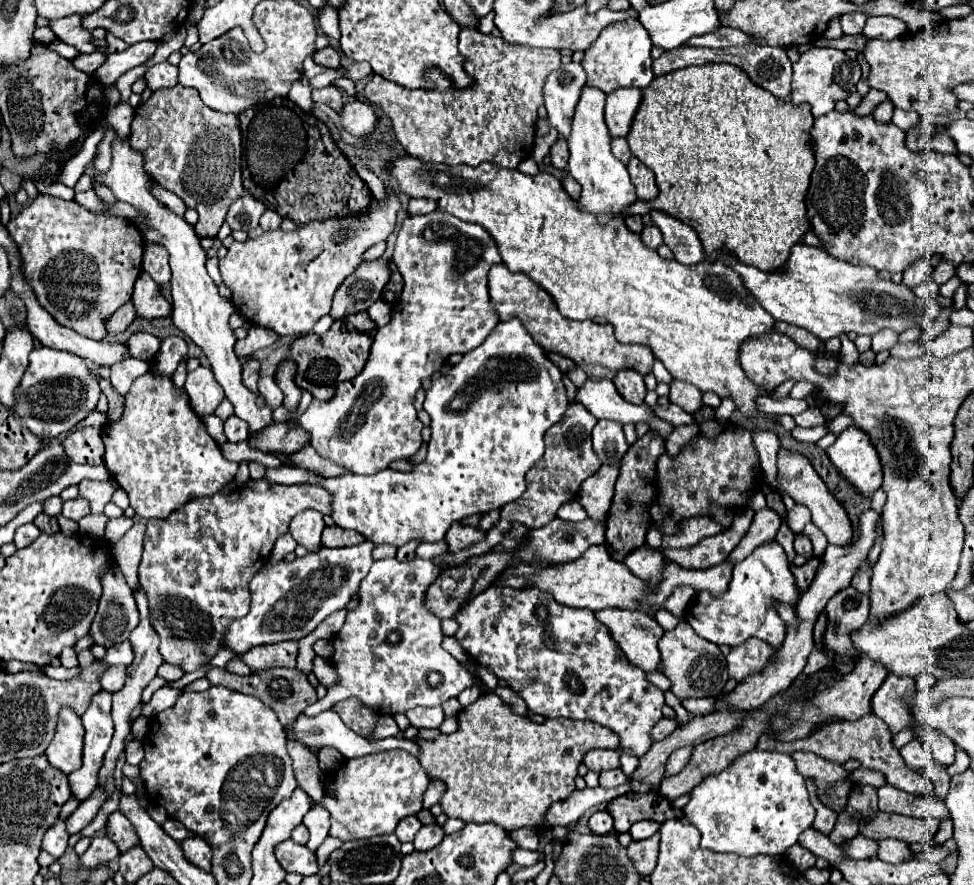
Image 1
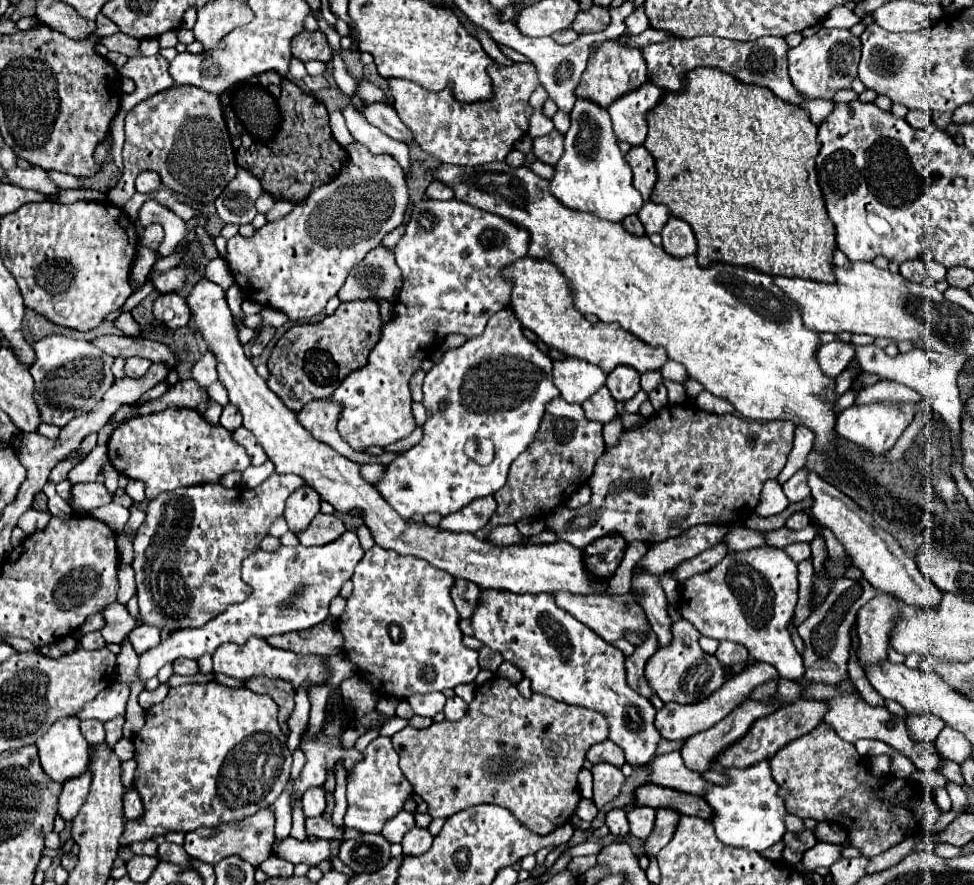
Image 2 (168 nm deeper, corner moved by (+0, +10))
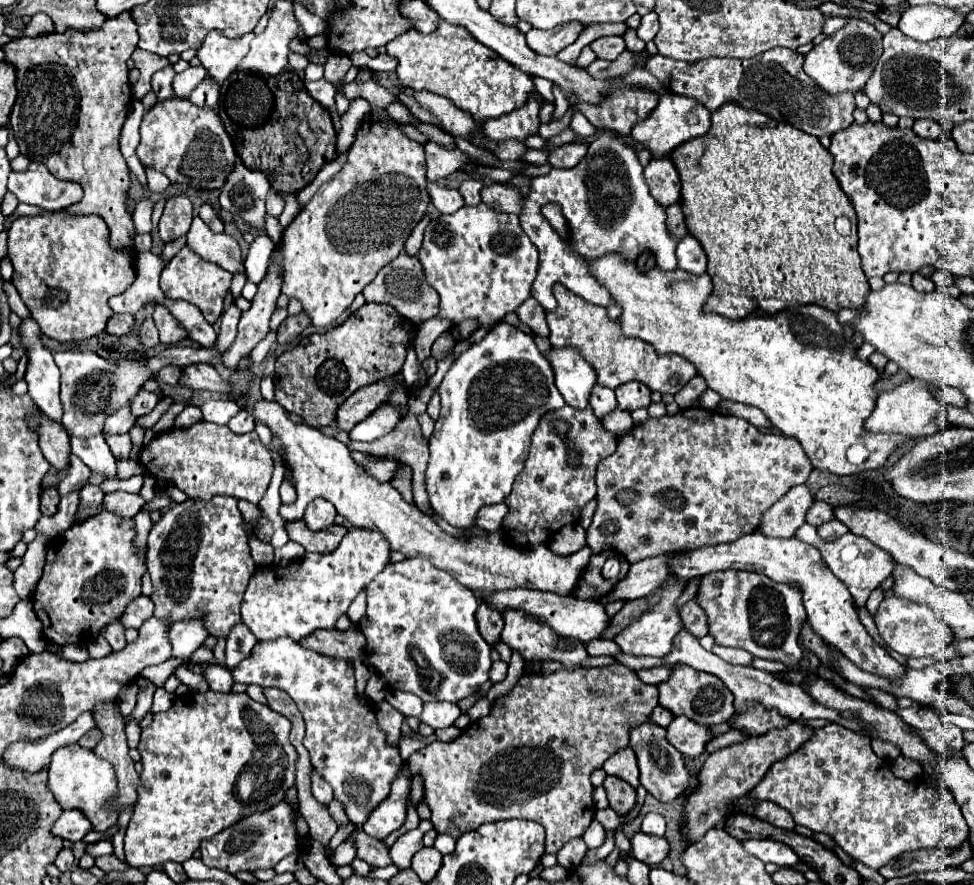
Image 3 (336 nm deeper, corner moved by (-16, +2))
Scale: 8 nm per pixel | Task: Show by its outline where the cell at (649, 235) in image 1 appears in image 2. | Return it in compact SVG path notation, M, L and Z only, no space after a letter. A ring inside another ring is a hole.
M646 201L644 207L640 209L638 217L640 217L640 221L642 221L644 229L646 229L646 235L652 235L652 233L660 233L662 231L662 227L666 225L666 221L670 217L670 211L662 203Z

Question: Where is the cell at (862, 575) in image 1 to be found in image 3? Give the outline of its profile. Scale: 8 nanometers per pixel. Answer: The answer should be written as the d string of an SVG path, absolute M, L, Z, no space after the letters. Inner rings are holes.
M838 519L828 521L828 523L824 523L824 525L818 529L820 539L822 539L822 541L828 541L828 543L840 539L840 537L846 535L846 533L848 533L848 527L844 527L844 523L840 523Z

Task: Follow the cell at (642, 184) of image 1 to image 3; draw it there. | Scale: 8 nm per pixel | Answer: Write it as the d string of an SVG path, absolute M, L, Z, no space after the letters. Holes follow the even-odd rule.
M666 157L652 159L644 169L646 183L650 187L652 197L662 205L668 207L680 199L680 179L674 163Z

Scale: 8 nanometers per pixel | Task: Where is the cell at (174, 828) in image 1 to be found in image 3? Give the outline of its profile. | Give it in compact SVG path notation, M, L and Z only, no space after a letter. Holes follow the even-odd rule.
M344 841L340 847L336 847L336 849L332 851L332 855L330 855L330 863L332 863L334 867L350 865L352 859L356 857L356 851L354 851L354 849L356 849L356 847L352 847L352 843Z

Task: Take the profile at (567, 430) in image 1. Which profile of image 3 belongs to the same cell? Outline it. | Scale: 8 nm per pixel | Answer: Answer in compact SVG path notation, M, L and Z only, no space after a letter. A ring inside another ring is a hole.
M570 405L548 411L532 435L528 463L516 479L516 487L504 501L510 511L504 517L502 531L514 545L536 545L564 525L580 519L580 509L596 495L596 467L616 451L618 437L606 431L590 407L574 409Z

